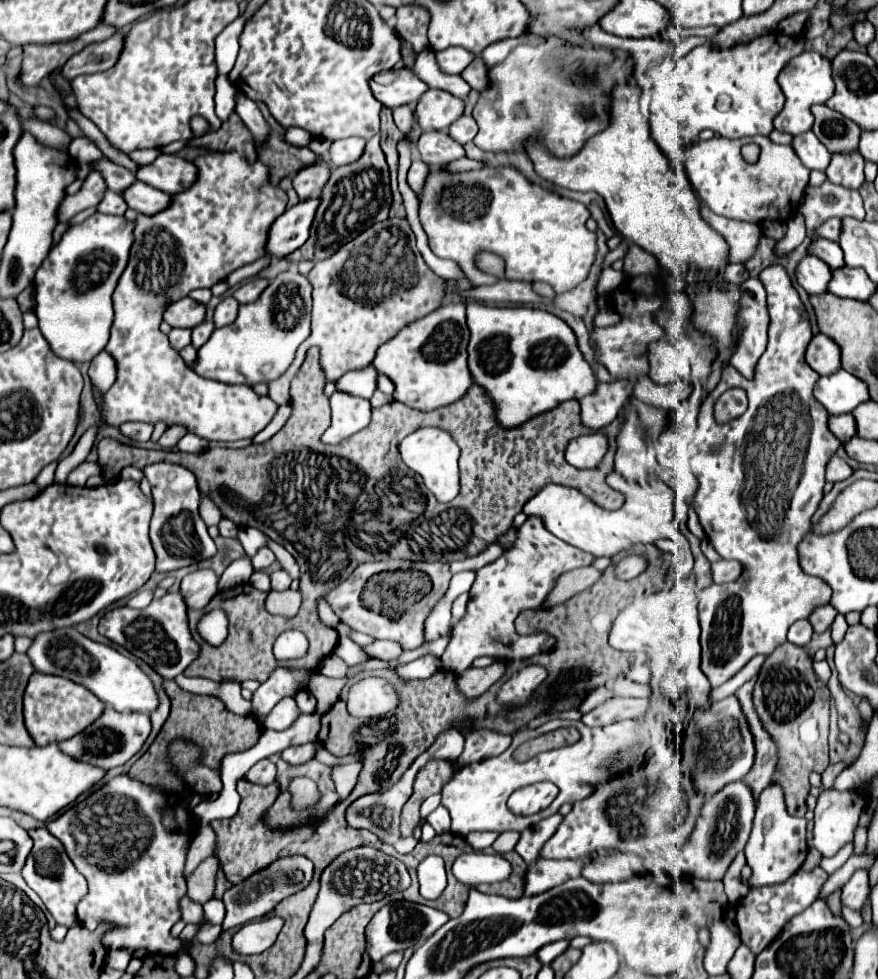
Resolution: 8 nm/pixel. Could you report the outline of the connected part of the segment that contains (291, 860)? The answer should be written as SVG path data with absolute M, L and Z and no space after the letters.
M287 855L287 857L279 857L277 861L273 861L269 867L253 873L249 879L241 881L239 885L233 885L231 889L225 891L223 895L223 903L227 909L225 921L223 921L223 929L231 929L237 925L245 925L247 921L255 919L255 917L263 917L265 913L269 913L281 899L305 889L309 885L313 877L313 863L303 857L303 855Z

